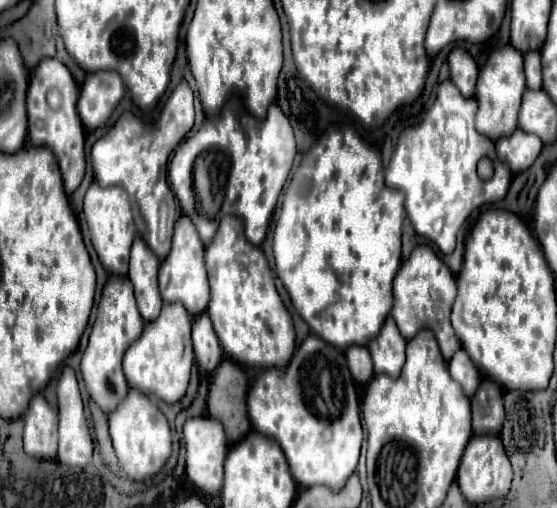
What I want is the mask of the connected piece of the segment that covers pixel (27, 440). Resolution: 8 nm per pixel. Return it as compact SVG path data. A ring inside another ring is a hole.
M38 393L28 405L24 421L24 451L38 459L54 459L58 451L58 409Z

